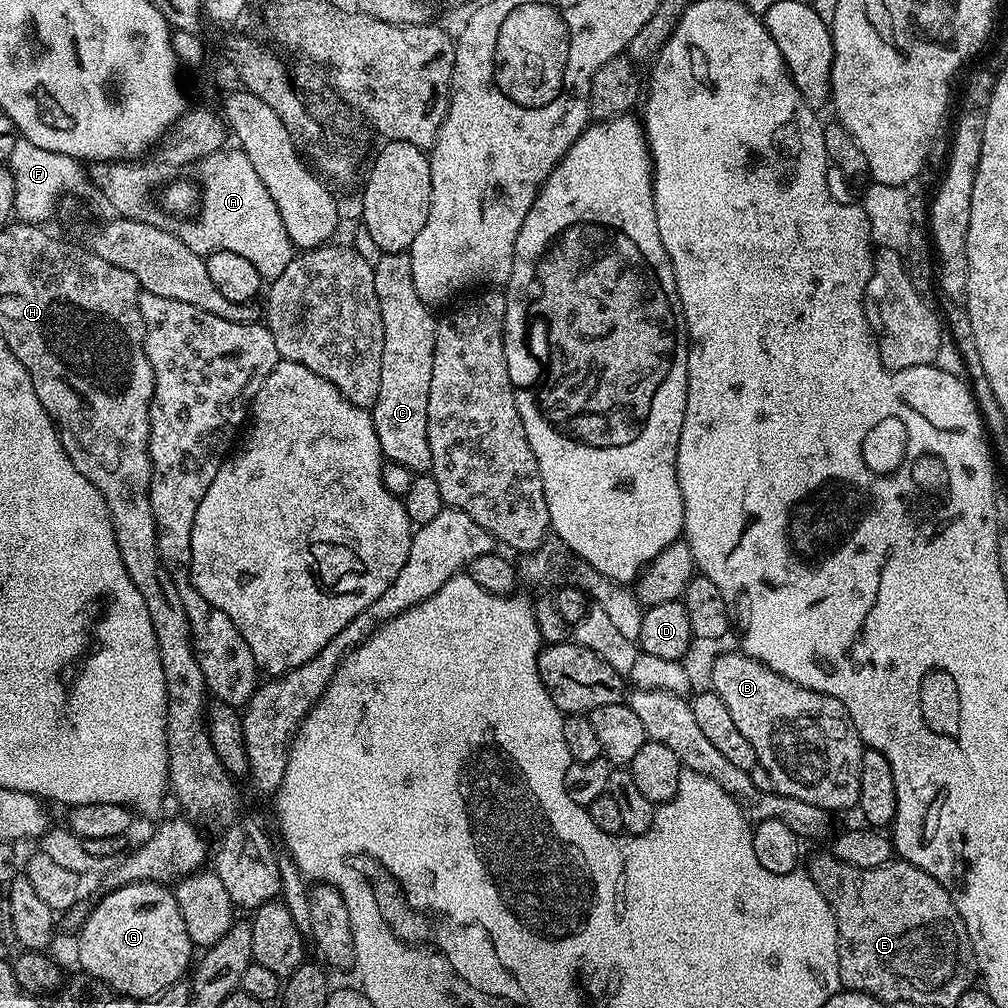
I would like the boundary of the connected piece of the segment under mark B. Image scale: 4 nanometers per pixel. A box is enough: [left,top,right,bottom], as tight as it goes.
[711,651,865,814]

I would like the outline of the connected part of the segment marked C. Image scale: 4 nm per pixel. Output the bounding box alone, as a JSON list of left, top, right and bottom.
[371,252,437,474]

